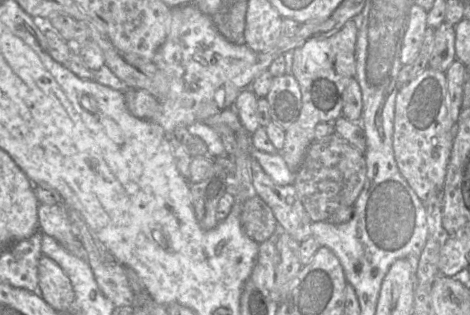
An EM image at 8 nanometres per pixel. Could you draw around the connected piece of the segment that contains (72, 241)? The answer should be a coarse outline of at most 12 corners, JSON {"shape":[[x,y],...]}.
{"shape":[[39,204],[38,224],[70,254],[87,259],[65,204]]}

